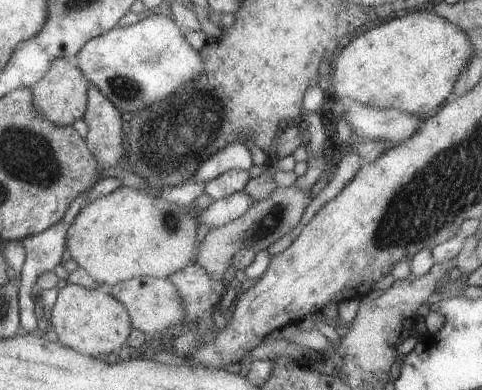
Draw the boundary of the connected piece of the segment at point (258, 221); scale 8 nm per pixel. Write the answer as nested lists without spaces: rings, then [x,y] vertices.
[[[276,187],[261,201],[252,201],[244,214],[221,227],[208,229],[206,235],[199,242],[194,262],[198,263],[214,280],[223,280],[222,274],[231,264],[231,258],[240,248],[253,247],[254,251],[264,251],[278,238],[290,232],[298,224],[304,208],[308,202],[310,191],[301,191],[292,187]]]

